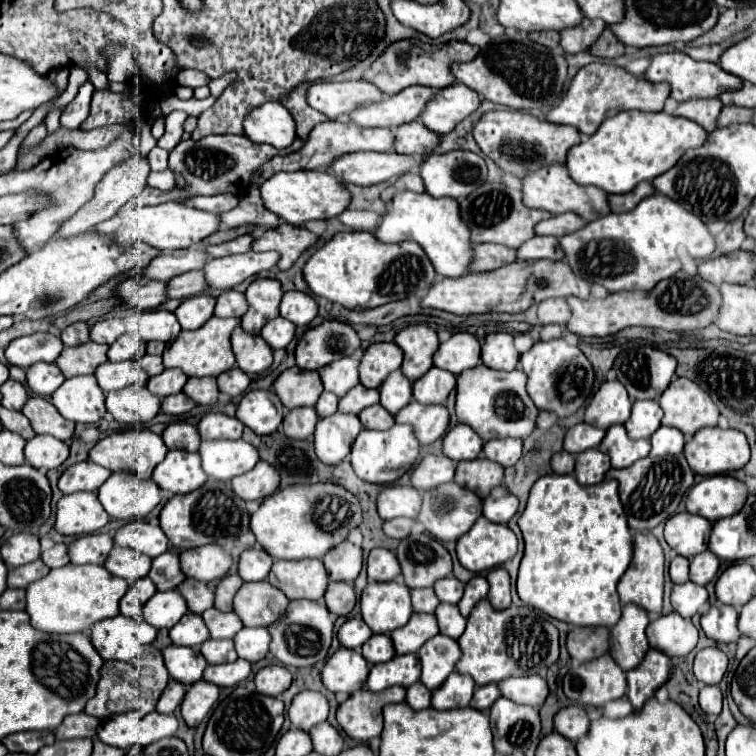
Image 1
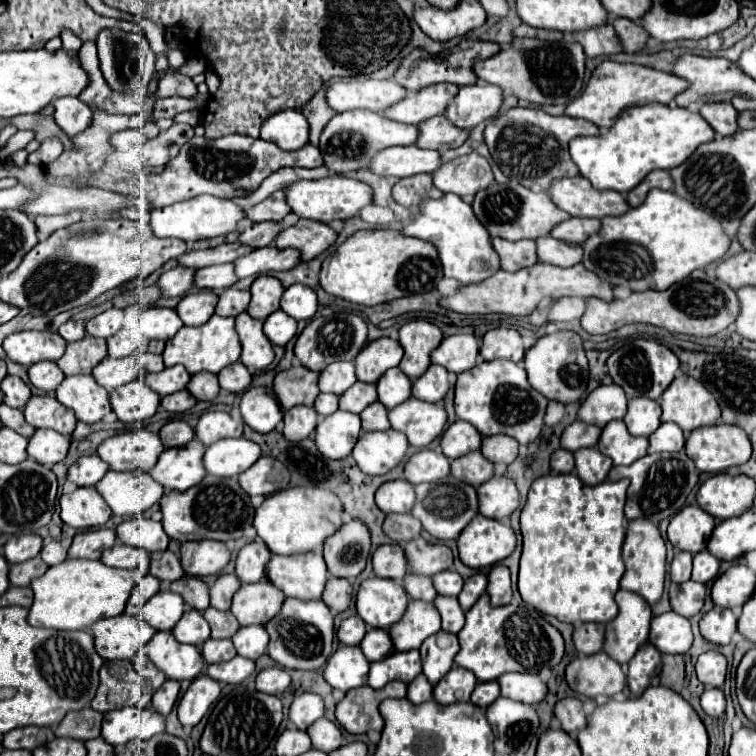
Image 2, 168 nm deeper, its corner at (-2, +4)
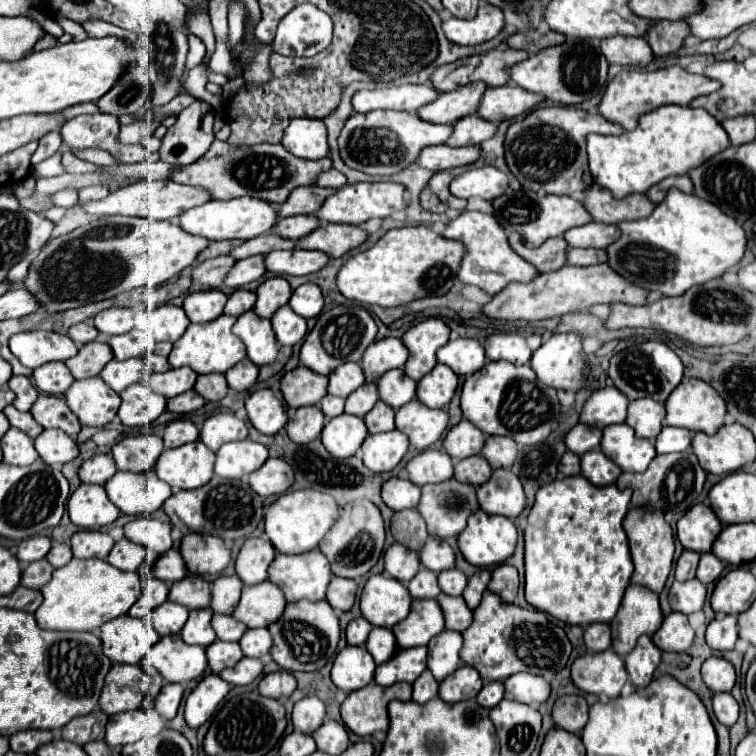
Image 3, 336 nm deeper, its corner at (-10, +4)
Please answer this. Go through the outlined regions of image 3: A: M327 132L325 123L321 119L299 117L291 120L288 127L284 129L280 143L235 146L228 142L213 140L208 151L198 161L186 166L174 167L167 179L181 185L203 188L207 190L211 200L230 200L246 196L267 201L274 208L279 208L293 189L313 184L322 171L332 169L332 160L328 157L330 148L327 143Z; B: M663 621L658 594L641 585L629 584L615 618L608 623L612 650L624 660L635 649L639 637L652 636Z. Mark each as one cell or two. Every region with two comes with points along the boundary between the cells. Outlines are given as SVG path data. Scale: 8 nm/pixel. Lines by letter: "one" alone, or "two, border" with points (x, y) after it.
A: two, border (279, 143), (286, 150), (301, 158), (315, 159), (327, 156)
B: one

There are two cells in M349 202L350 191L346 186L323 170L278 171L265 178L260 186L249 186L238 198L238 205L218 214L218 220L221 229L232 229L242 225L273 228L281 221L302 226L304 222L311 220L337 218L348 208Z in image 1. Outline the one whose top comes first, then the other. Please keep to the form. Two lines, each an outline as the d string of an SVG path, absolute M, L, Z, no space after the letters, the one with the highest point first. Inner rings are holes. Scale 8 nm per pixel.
M323 170L278 171L272 173L258 186L265 209L279 216L282 222L302 226L311 220L337 218L348 208L350 191L338 179Z
M249 186L248 190L238 198L234 209L218 214L221 229L232 229L242 225L253 225L257 228L273 228L281 222L279 216L265 209L262 204L258 186Z

